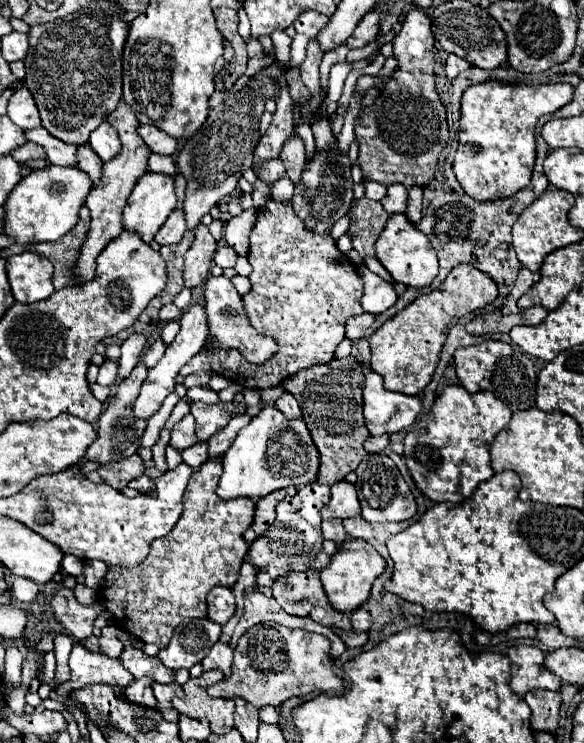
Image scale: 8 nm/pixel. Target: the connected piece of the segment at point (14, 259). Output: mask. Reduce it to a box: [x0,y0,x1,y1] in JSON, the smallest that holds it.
[7,250,53,302]

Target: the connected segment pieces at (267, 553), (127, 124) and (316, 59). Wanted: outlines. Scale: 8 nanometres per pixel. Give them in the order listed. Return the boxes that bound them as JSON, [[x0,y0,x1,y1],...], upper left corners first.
[[247,482,329,580],[73,100,149,284],[301,40,321,94]]

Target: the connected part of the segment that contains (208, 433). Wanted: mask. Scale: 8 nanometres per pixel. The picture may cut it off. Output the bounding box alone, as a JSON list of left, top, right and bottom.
[191,402,245,440]

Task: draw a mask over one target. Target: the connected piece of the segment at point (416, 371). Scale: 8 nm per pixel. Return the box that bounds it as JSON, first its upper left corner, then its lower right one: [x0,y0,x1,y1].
[369,264,497,396]

